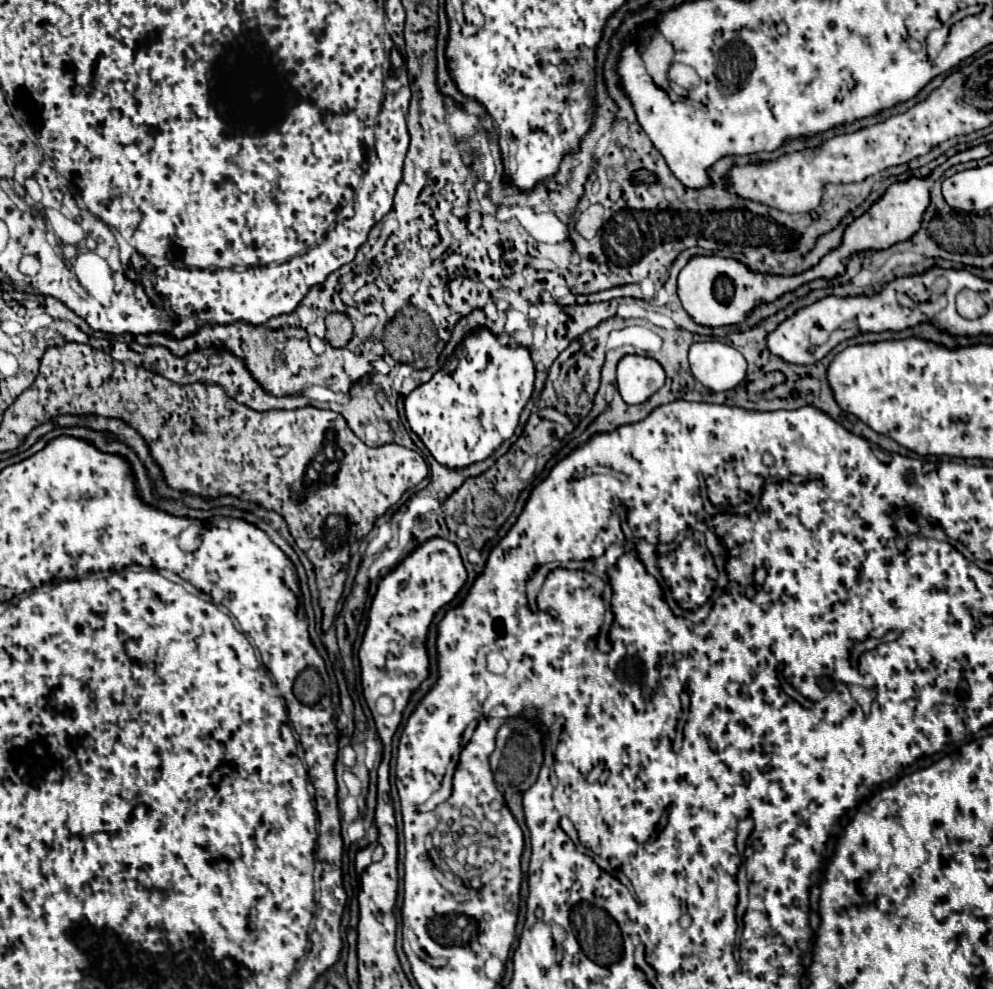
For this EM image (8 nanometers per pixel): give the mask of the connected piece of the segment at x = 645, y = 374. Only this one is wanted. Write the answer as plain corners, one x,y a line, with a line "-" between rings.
623,356
617,364
617,390
629,404
641,402
641,378
657,378
657,360
649,356

